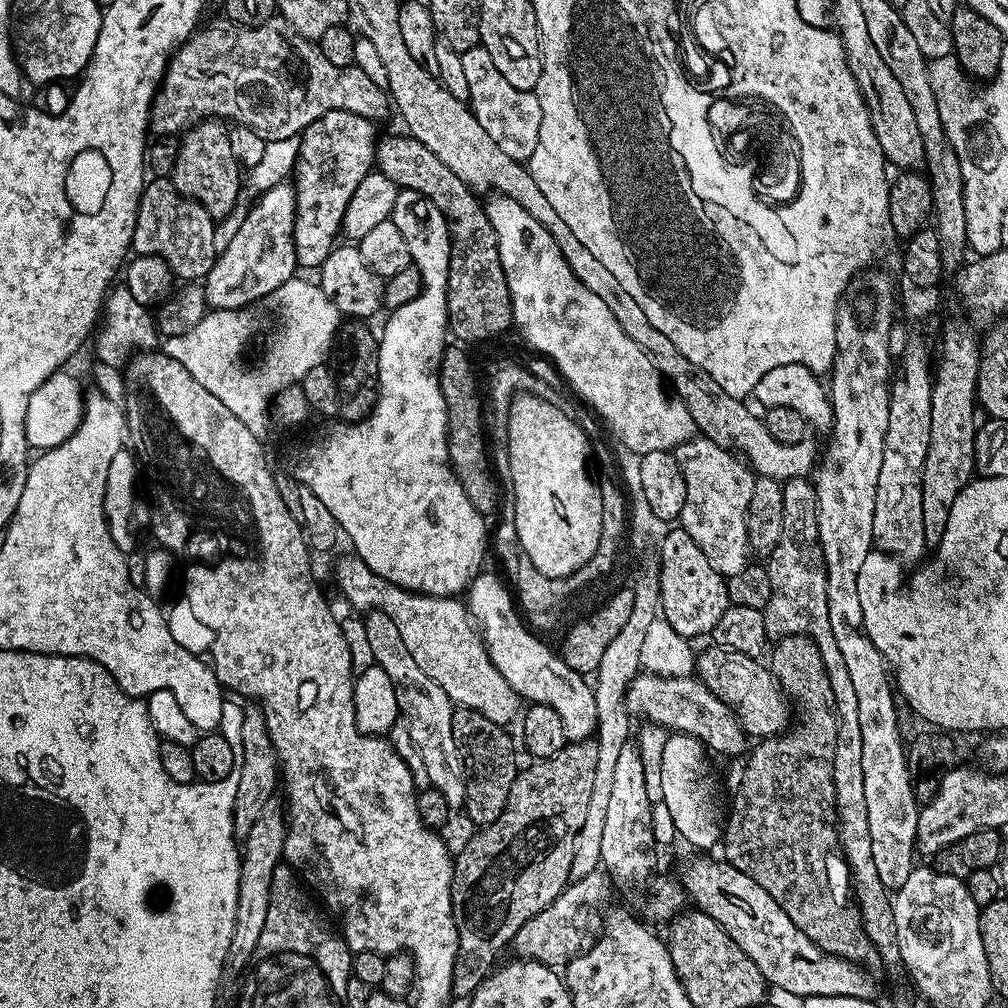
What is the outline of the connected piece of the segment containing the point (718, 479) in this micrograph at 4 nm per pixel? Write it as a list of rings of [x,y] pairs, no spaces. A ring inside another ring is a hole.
[[[693,438],[674,449],[682,478],[686,482],[686,502],[680,511],[679,527],[694,538],[698,550],[706,554],[710,566],[722,577],[738,574],[750,562],[746,538],[746,510],[756,476],[735,451],[707,438]]]

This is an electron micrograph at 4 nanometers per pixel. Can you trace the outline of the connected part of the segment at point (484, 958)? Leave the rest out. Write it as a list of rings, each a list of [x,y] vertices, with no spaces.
[[[592,738],[569,742],[549,760],[536,760],[532,762],[529,768],[521,767],[510,786],[510,798],[506,798],[506,806],[502,810],[502,814],[498,814],[498,818],[494,822],[485,824],[479,830],[476,830],[476,833],[465,842],[464,849],[460,853],[458,851],[455,853],[452,866],[452,913],[458,928],[458,946],[460,949],[456,955],[454,974],[452,975],[453,997],[471,997],[472,993],[476,991],[476,987],[493,971],[494,965],[497,963],[497,961],[495,962],[496,955],[503,948],[507,949],[511,945],[514,934],[518,934],[518,930],[522,930],[522,926],[526,922],[530,922],[530,918],[534,918],[534,914],[546,910],[546,906],[550,906],[550,902],[554,902],[554,898],[561,896],[567,889],[564,887],[570,884],[572,855],[576,849],[576,839],[586,822],[586,810],[590,810],[590,793],[594,790],[594,770],[598,770],[598,746],[595,739]]]

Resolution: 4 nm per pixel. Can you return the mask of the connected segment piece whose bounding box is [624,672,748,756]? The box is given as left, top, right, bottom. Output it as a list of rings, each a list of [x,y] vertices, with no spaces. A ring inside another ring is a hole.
[[[641,672],[625,688],[624,704],[629,715],[644,716],[645,721],[673,733],[684,732],[703,743],[709,751],[728,756],[743,755],[747,751],[748,736],[735,712],[697,677]]]

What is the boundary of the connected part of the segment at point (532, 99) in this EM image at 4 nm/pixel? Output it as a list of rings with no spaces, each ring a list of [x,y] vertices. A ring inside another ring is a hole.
[[[482,46],[462,52],[460,57],[468,87],[467,103],[471,107],[474,118],[478,118],[478,126],[482,126],[482,130],[486,130],[486,134],[490,134],[490,138],[494,138],[494,142],[498,142],[498,146],[502,146],[502,150],[506,150],[506,154],[510,154],[510,158],[527,162],[534,154],[534,146],[538,146],[538,130],[542,126],[542,106],[538,102],[535,91],[527,92],[518,90],[518,86],[510,86],[510,82],[506,82],[506,78],[502,78],[498,66],[494,66],[494,58],[490,58],[490,54],[486,54],[486,50]]]

